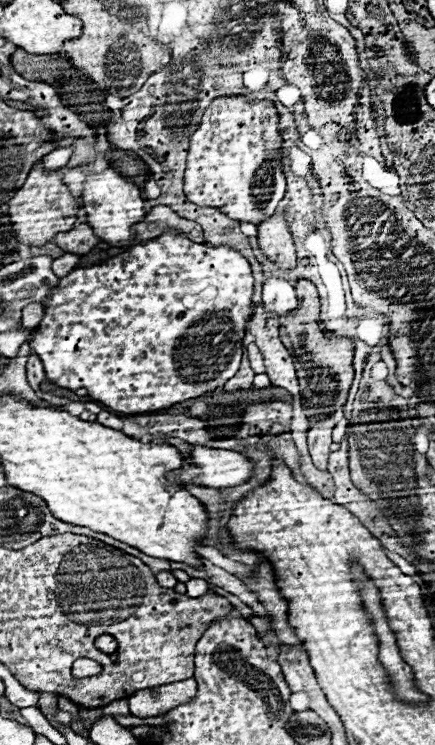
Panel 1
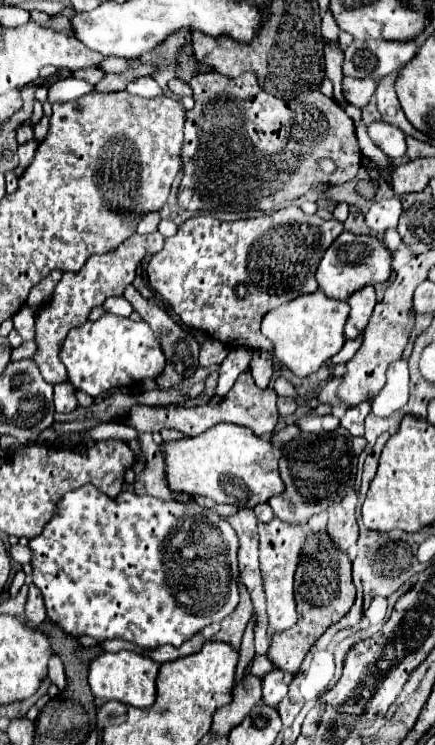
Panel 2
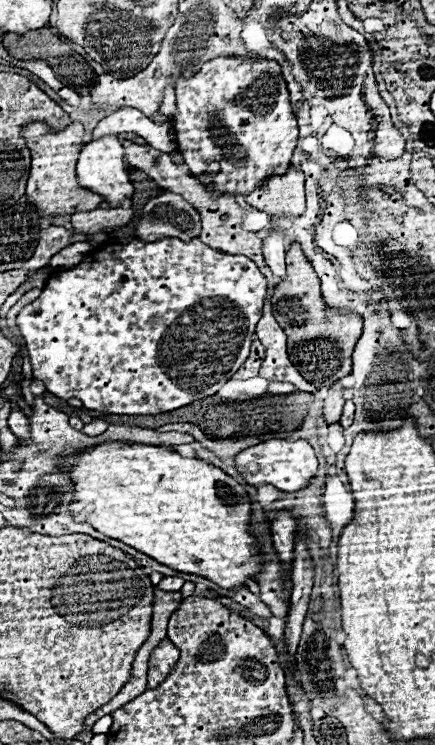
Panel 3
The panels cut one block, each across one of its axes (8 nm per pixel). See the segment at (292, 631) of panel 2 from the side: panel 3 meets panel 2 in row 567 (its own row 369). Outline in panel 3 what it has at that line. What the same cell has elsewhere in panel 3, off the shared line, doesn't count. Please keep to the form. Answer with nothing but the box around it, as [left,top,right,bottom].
[270,242,362,388]

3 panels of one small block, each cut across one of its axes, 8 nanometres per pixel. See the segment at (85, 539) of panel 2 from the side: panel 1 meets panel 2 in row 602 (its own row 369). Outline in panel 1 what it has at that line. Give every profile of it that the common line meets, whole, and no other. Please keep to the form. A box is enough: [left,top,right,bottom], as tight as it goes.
[30,230,254,414]

